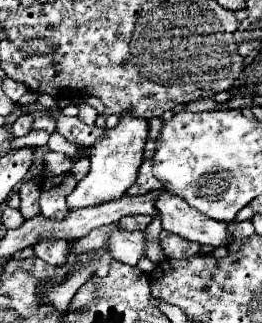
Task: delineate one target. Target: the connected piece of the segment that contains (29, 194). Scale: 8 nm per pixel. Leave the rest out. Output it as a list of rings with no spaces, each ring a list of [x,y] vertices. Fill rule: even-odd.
[[[27,181],[21,185],[21,189],[19,189],[19,197],[21,197],[19,211],[23,213],[25,219],[33,219],[41,213],[39,211],[39,195],[41,195],[39,187],[33,181]]]

